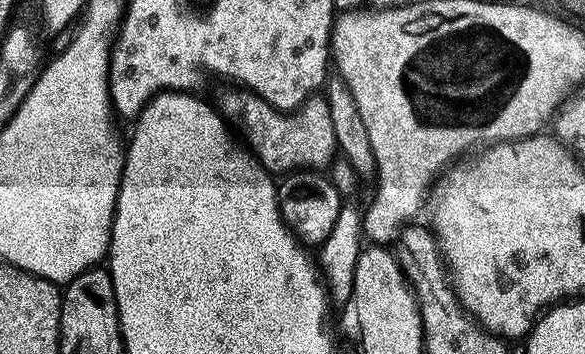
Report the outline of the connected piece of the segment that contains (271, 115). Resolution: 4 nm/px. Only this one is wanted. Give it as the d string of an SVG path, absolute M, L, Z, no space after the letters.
M245 88L226 89L230 90L224 91L219 96L218 102L216 101L217 109L223 119L232 123L233 129L239 135L243 134L241 137L250 153L267 170L278 176L285 176L296 170L322 172L335 161L339 149L336 133L333 131L329 104L325 97L309 98L297 110L285 111L276 109L275 106L268 104L259 94L254 94L251 90Z

